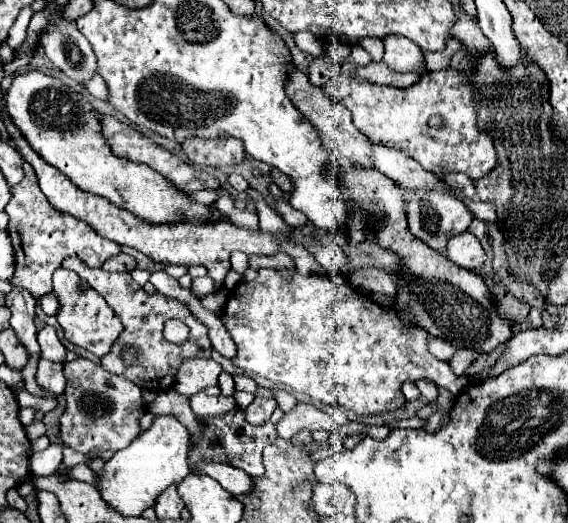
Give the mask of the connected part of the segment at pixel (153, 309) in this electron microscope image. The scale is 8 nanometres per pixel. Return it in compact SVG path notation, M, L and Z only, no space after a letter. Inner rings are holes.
M78 257L64 259L62 267L70 269L70 271L76 271L80 275L80 279L84 279L92 289L96 289L100 295L104 295L106 303L114 309L114 313L120 317L120 323L124 325L124 331L114 341L110 353L106 353L100 359L100 365L106 371L110 371L114 375L122 375L122 377L130 379L132 383L136 383L142 389L148 389L148 391L154 391L154 393L162 393L162 391L166 391L166 389L170 389L174 385L176 371L178 371L178 367L182 365L184 359L210 357L212 345L208 341L208 329L192 317L192 313L186 307L186 303L182 303L178 299L172 299L172 297L166 297L166 295L160 295L160 293L152 293L150 295L140 285L134 283L130 273L108 273L104 269L92 269L88 265L84 265ZM168 319L180 319L180 321L184 321L190 327L190 337L182 345L168 343L162 337L162 327L164 327L164 321L168 321ZM124 345L134 345L136 349L140 349L142 359L138 361L138 365L126 367L120 361L120 351L122 351Z

